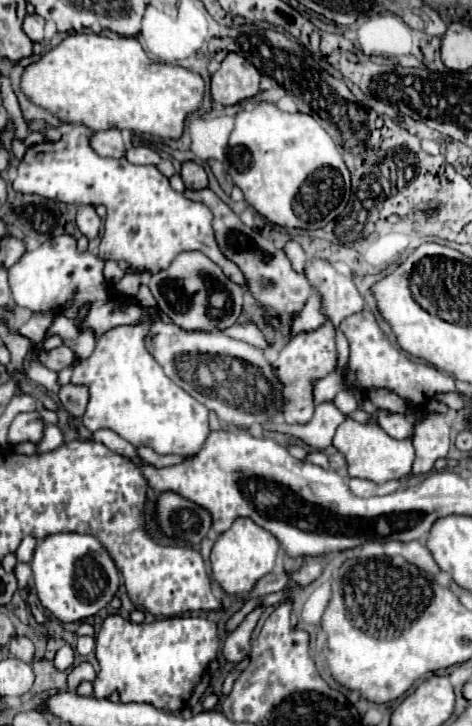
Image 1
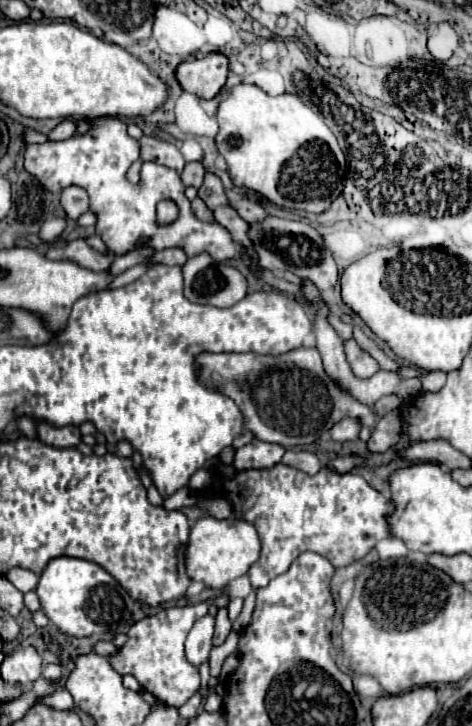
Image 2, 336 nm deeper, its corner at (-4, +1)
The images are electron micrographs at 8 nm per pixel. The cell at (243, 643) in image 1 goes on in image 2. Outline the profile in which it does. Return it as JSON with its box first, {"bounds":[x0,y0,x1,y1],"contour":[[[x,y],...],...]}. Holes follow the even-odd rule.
{"bounds":[212,607,232,645],"contour":[[[222,607],[222,609],[218,609],[218,615],[216,615],[216,631],[214,631],[212,643],[214,645],[222,645],[230,631],[232,631],[232,623],[228,619],[228,611]]]}

